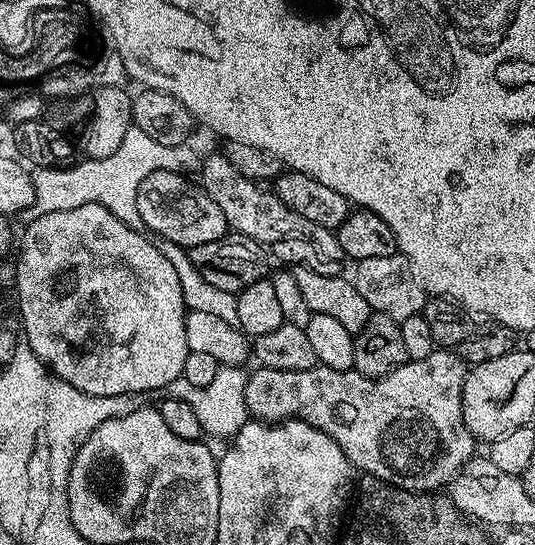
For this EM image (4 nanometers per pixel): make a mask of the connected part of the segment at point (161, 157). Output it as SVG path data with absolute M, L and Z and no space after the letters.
M133 126L127 129L122 144L119 145L119 149L115 149L115 153L111 153L111 157L82 158L81 163L75 164L74 167L34 166L31 174L35 201L23 212L24 218L31 220L39 215L94 203L111 209L111 213L115 213L115 217L119 217L119 221L123 221L128 227L140 228L142 221L139 217L139 185L143 185L145 178L156 171L196 172L199 167L199 155L197 159L191 148L189 143L163 145L160 141L147 137L143 129Z

